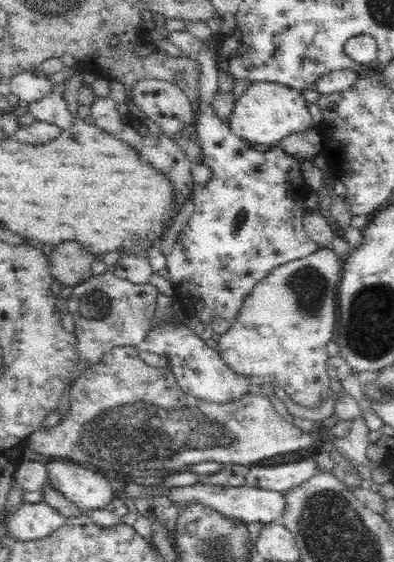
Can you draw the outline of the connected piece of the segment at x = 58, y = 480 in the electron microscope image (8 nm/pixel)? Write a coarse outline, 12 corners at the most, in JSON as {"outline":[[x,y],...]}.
{"outline":[[66,459],[45,464],[47,482],[82,510],[114,497],[101,471]]}

